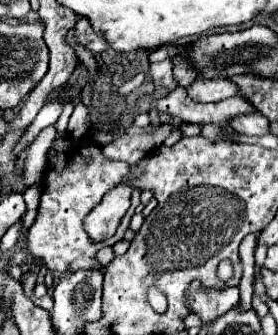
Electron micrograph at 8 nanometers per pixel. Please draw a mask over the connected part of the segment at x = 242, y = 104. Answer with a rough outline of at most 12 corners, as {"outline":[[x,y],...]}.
{"outline":[[183,87],[159,97],[159,113],[181,121],[227,125],[255,111],[241,95],[197,103]]}

